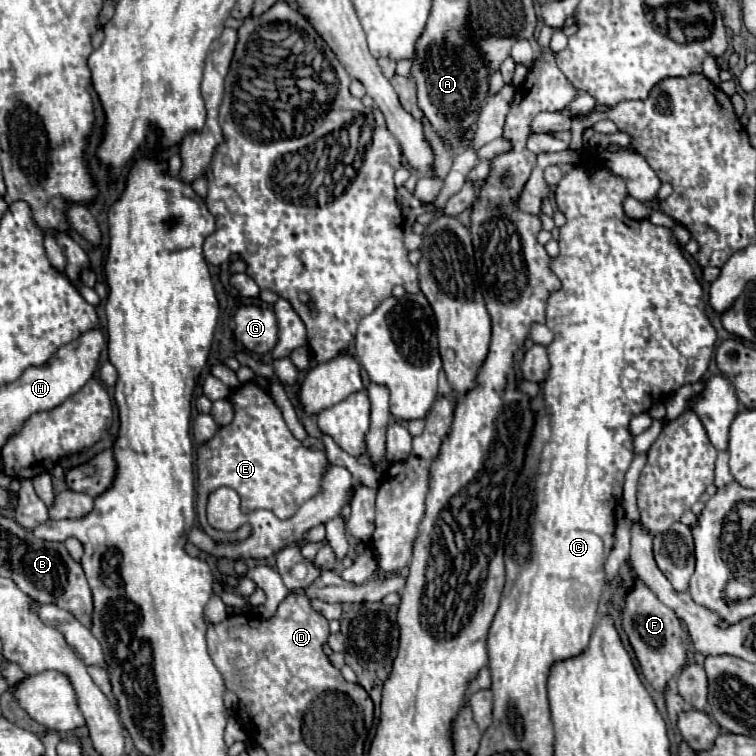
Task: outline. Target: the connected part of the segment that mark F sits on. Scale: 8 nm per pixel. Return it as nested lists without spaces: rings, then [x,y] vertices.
[[[633,574],[635,586],[625,596],[625,606],[621,610],[621,626],[629,638],[629,644],[635,650],[637,662],[641,666],[643,676],[651,682],[657,692],[663,692],[667,680],[677,676],[681,668],[687,664],[687,650],[689,650],[689,634],[685,632],[679,616],[667,608],[657,594]]]

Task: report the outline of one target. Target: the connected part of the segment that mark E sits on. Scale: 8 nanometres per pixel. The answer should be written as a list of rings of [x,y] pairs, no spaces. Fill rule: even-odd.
[[[245,382],[241,388],[231,392],[229,400],[235,406],[235,418],[231,424],[223,426],[217,436],[209,442],[199,446],[197,450],[197,472],[199,472],[199,486],[197,486],[197,518],[201,528],[215,540],[215,542],[243,542],[251,536],[251,526],[245,524],[237,532],[225,534],[215,532],[205,520],[205,504],[209,492],[219,486],[233,488],[241,496],[241,510],[271,510],[277,518],[285,520],[291,518],[297,508],[309,500],[309,496],[319,492],[319,484],[323,478],[325,468],[329,466],[327,456],[319,450],[305,448],[293,434],[287,430],[285,420],[279,408],[273,404],[271,396],[255,386],[253,382]]]

